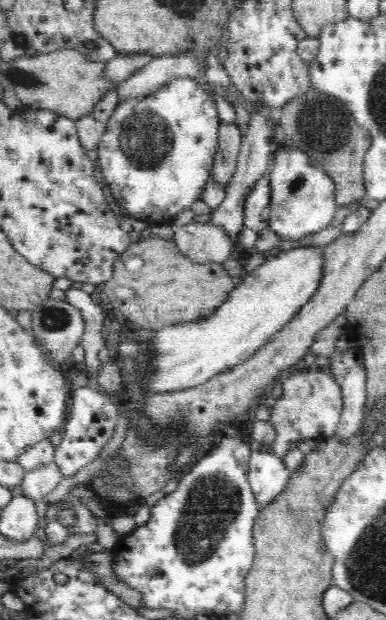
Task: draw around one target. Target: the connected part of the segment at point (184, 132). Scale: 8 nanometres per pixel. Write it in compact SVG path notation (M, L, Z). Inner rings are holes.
M174 78L153 94L120 100L111 119L105 123L105 131L96 147L99 177L105 179L116 203L130 216L146 221L153 229L169 227L178 213L188 211L194 201L202 199L213 169L221 123L216 102L195 78Z

